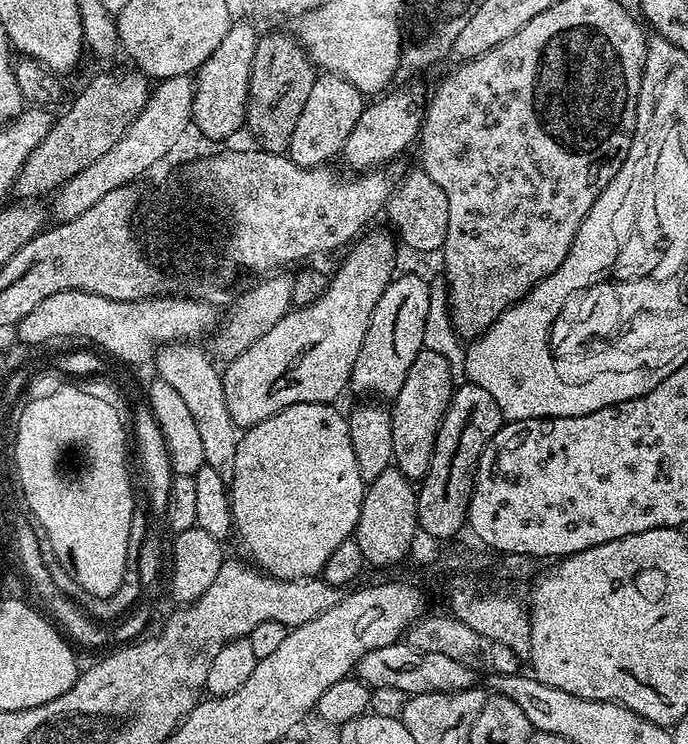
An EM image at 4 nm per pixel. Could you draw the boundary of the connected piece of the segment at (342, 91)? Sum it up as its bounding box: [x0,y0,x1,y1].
[286,75,365,168]

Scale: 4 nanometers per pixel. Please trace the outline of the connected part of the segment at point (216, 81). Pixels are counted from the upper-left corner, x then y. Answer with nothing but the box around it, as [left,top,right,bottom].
[192,23,258,141]

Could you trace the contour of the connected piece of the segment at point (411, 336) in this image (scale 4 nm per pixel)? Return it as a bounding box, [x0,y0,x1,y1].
[350,275,433,402]

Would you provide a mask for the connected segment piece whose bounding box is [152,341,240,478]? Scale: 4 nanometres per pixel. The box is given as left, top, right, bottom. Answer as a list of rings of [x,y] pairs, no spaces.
[[[167,341],[160,344],[152,359],[157,377],[169,383],[181,395],[185,405],[189,407],[197,431],[201,437],[203,458],[205,464],[213,466],[214,470],[225,478],[230,478],[234,470],[234,457],[239,444],[240,430],[230,418],[226,407],[223,377],[219,369],[210,362],[207,356],[190,342]]]

